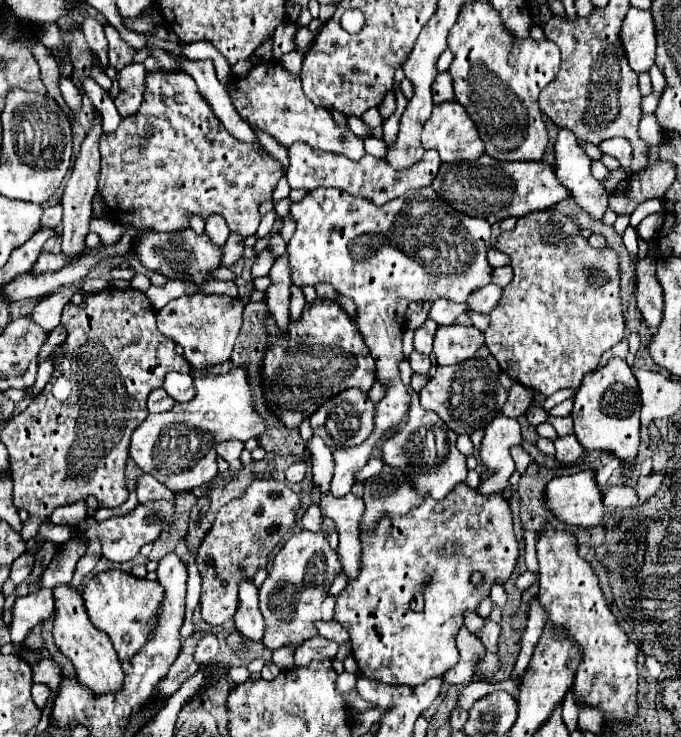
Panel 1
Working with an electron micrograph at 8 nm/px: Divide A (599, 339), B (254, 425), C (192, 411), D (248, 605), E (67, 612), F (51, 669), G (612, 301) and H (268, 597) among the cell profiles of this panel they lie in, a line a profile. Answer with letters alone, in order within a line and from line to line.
A G
B C
D
E
F
H

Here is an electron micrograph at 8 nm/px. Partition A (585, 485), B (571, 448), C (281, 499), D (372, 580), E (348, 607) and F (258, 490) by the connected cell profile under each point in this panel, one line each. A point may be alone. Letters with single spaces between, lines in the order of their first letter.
A
B
C F
D E

